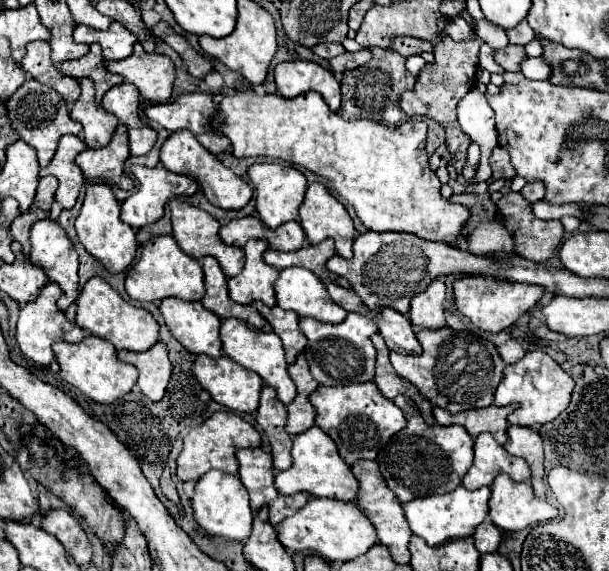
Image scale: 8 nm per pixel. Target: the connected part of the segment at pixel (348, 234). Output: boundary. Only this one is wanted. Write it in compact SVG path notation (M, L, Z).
M312 183L306 199L300 205L300 225L310 243L320 243L328 237L336 241L336 253L344 259L352 257L352 243L356 237L352 219L344 205L334 199L320 183Z

